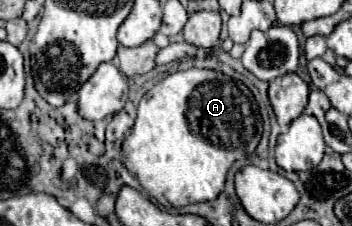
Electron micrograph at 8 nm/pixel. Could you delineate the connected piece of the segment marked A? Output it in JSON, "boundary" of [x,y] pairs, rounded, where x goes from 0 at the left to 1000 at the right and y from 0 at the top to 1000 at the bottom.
{"boundary":[[[545,296],[472,332],[398,438],[386,544],[347,633],[347,721],[460,916],[523,916],[614,881],[659,721],[722,677],[739,606],[744,518],[716,403],[631,314]]]}

